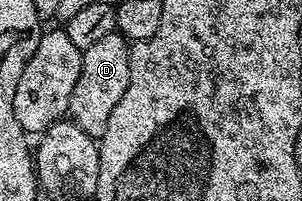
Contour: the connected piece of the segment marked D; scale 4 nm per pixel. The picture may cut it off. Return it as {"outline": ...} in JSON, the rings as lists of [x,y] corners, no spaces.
{"outline":[[[112,31],[82,51],[82,69],[74,84],[74,93],[70,93],[68,106],[72,122],[99,141],[106,133],[106,121],[110,121],[114,105],[118,105],[122,93],[126,93],[126,85],[130,85],[130,43],[123,35]]]}

